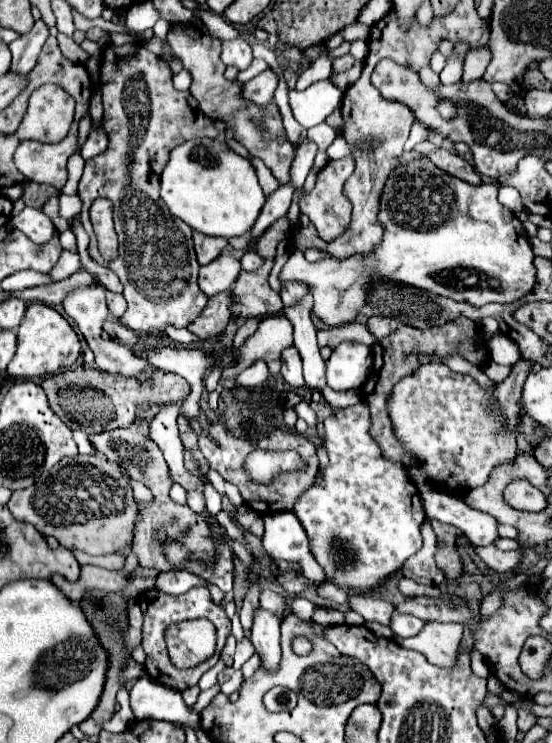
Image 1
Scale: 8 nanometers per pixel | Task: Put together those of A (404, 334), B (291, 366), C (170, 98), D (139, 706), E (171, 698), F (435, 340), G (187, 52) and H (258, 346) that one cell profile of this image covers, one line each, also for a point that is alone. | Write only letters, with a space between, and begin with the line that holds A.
A F
B
C
D E
G
H

